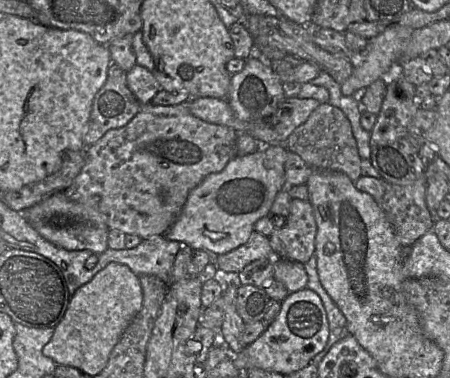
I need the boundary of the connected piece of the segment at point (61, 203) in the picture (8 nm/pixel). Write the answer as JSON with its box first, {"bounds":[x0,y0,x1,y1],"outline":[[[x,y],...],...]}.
{"bounds":[18,191,110,254],"outline":[[[64,191],[18,212],[46,240],[66,250],[89,250],[101,254],[108,249],[110,229],[96,208],[70,200]]]}

